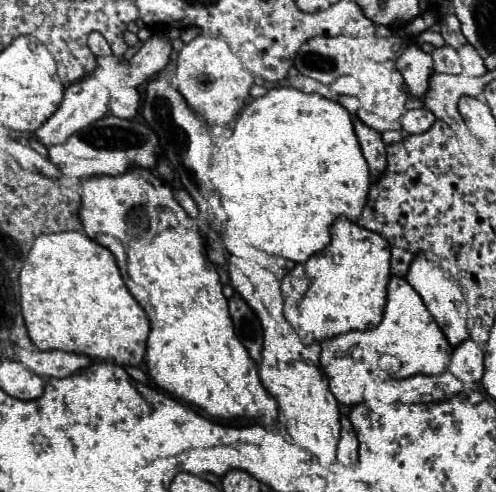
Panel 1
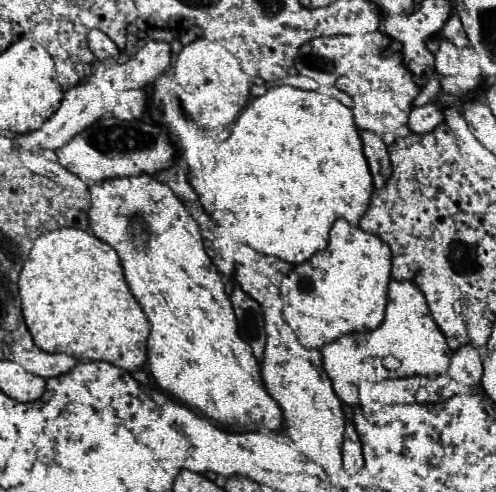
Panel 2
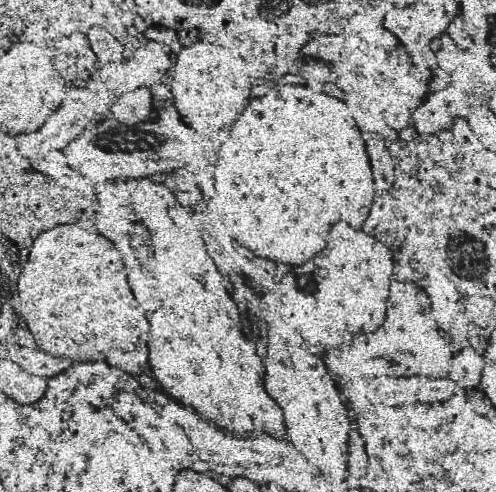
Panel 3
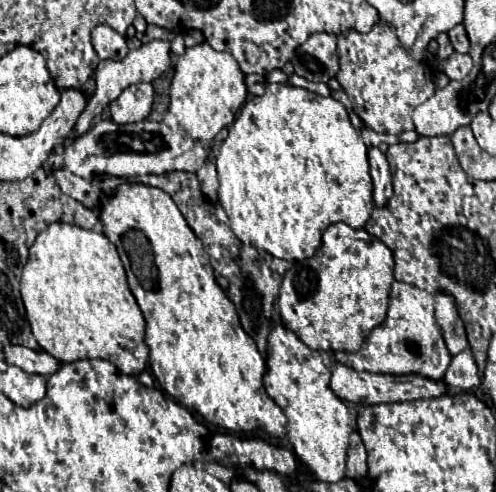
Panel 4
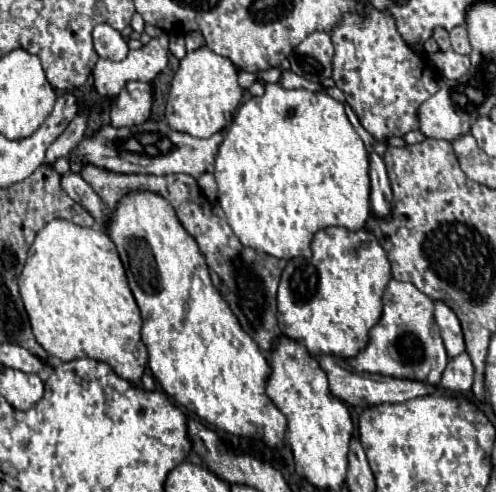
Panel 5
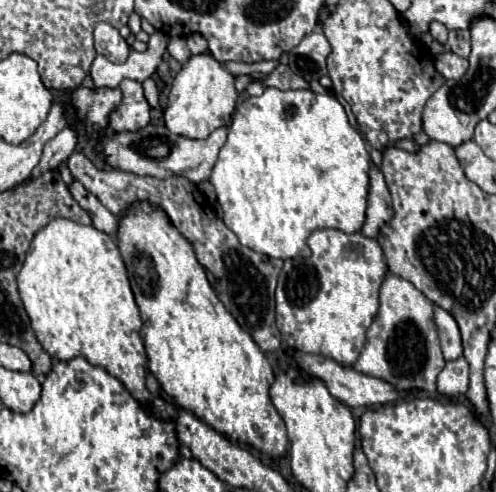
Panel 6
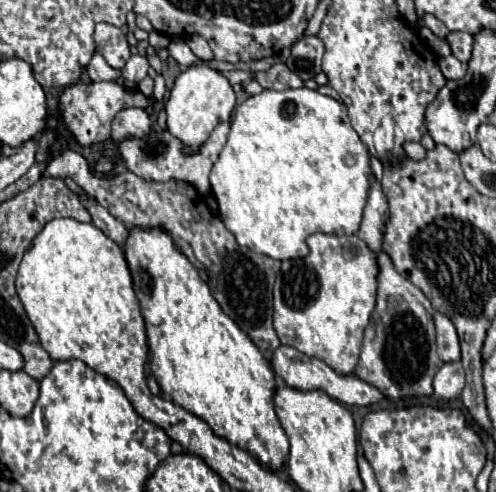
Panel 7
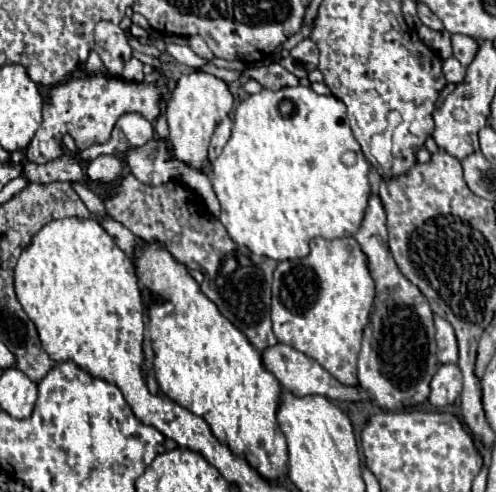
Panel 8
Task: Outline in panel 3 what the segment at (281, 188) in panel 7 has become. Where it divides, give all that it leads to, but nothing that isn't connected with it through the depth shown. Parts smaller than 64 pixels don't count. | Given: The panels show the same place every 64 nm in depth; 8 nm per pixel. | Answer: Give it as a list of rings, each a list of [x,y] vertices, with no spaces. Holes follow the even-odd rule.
[[[272,84],[266,96],[250,100],[232,126],[224,126],[206,136],[194,132],[192,140],[186,134],[186,128],[190,126],[180,118],[180,114],[177,120],[172,121],[172,117],[168,118],[164,112],[159,120],[178,136],[182,150],[192,152],[192,157],[195,157],[195,163],[182,168],[192,172],[198,188],[201,171],[215,171],[217,175],[218,167],[218,190],[208,204],[220,213],[206,208],[206,216],[212,222],[224,224],[230,236],[250,248],[256,256],[284,260],[288,264],[304,264],[316,256],[316,252],[326,248],[326,236],[336,220],[344,218],[350,226],[360,228],[374,204],[376,190],[364,134],[350,124],[348,106],[342,100],[316,92],[310,86]]]

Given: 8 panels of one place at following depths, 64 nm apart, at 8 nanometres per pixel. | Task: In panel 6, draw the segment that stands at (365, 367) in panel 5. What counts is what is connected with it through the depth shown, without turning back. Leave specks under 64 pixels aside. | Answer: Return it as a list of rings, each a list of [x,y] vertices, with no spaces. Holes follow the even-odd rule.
[[[386,272],[380,286],[380,308],[372,326],[366,332],[366,344],[356,360],[356,372],[388,380],[398,392],[426,390],[436,392],[436,376],[444,368],[444,356],[438,342],[436,324],[432,318],[434,304],[408,280]]]

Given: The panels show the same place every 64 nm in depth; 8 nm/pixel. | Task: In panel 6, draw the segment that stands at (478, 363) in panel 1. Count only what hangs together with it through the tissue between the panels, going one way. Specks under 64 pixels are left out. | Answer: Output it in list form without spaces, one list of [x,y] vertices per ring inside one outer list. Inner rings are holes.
[[[458,358],[458,360],[446,362],[446,366],[442,368],[442,372],[436,380],[436,388],[444,396],[464,394],[468,390],[468,364],[466,364],[466,360]]]

